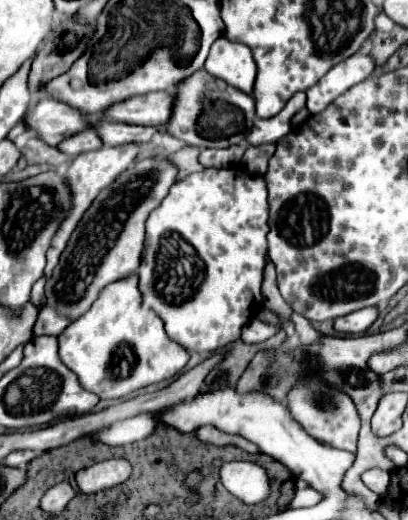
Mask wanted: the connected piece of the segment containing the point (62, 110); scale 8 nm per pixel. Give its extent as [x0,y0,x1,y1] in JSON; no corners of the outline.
[26,97,92,145]

